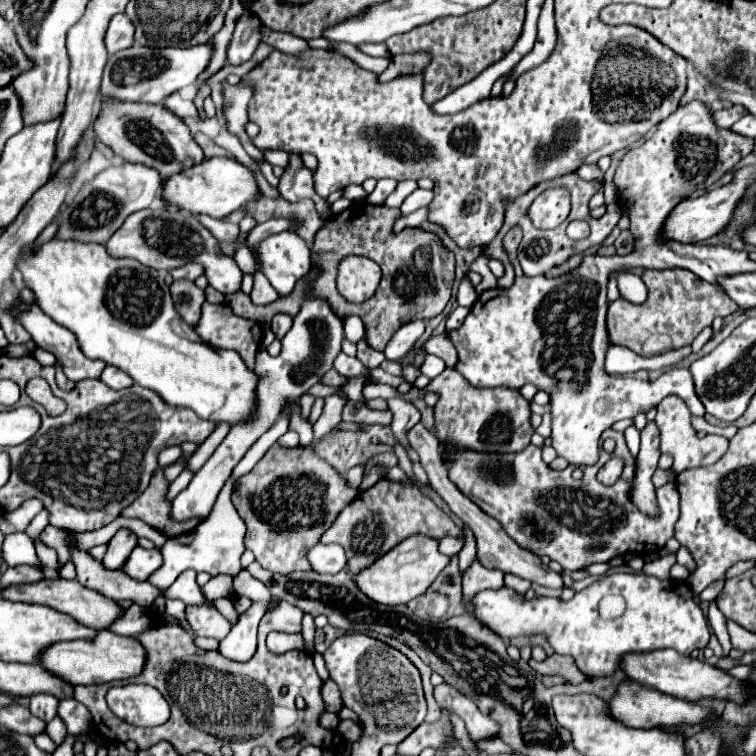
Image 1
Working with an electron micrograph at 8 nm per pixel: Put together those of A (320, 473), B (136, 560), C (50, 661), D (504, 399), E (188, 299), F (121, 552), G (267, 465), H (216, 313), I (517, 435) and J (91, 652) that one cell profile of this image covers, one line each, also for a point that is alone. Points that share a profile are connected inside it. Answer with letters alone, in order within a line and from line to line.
A G
B
C J
D I
E
F
H

